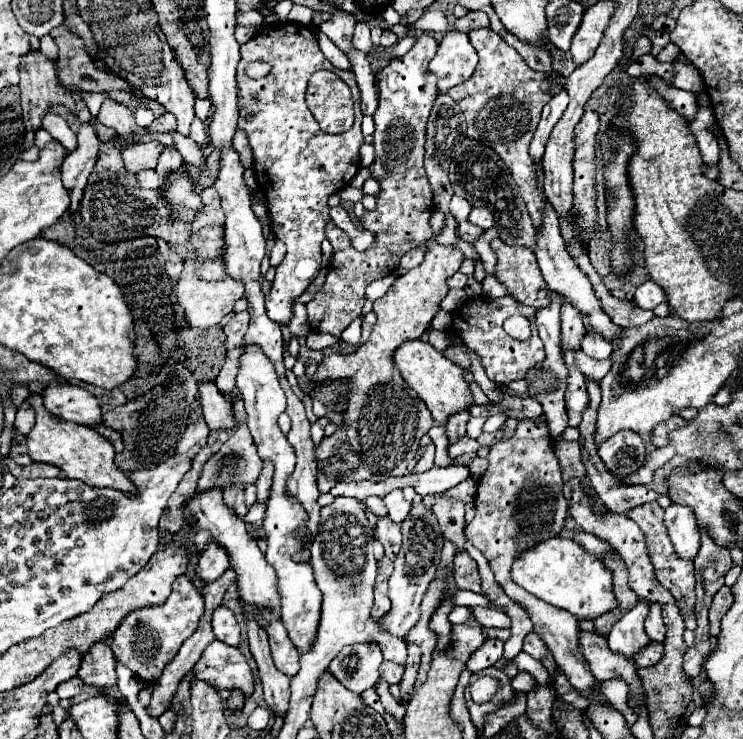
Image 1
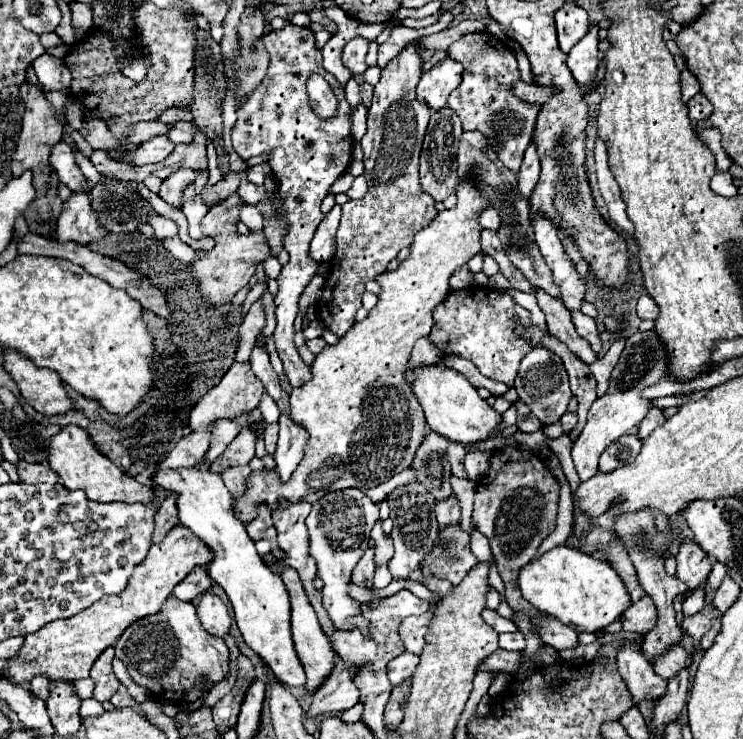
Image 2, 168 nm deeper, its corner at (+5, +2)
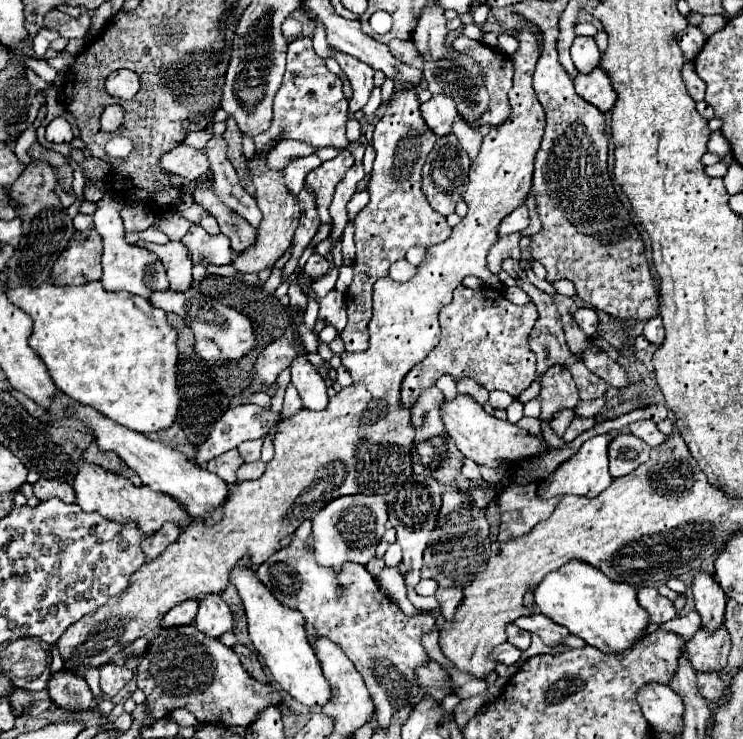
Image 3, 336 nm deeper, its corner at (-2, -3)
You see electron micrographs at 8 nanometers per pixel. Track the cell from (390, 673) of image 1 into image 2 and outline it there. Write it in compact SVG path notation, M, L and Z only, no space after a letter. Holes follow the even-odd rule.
M404 651L404 653L398 655L396 659L392 659L392 661L388 663L388 679L390 679L390 683L392 683L392 685L398 685L398 683L402 683L406 677L414 675L416 665L418 665L418 657L412 655L412 653L408 653L408 651Z

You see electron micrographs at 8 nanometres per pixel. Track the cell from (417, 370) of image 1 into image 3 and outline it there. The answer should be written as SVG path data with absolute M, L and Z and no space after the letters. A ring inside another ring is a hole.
M459 394L455 400L443 402L441 412L443 412L441 414L443 424L449 436L453 438L453 442L457 444L457 448L463 452L465 458L471 458L479 466L499 468L503 464L513 464L513 462L535 458L535 456L541 456L543 452L549 452L547 444L543 444L543 438L531 436L529 432L525 432L523 428L511 422L503 422L503 420L497 420L495 416L489 416L483 410L483 406L477 404L471 396Z

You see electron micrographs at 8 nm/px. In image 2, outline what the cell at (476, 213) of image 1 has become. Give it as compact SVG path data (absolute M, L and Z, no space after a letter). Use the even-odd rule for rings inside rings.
M488 207L486 211L482 211L482 215L478 217L478 221L480 221L480 225L482 225L484 229L496 231L496 229L500 227L500 215L498 215L498 211L494 211L492 207Z

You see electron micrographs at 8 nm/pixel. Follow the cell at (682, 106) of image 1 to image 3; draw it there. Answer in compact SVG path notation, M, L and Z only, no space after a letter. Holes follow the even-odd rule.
M687 62L687 64L683 66L683 80L685 80L687 92L695 96L695 102L703 100L703 96L705 96L705 84L703 84L703 80L697 76L693 62Z

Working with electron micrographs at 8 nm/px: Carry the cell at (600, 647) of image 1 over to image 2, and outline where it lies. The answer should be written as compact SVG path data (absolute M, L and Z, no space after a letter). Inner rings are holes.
M554 617L542 619L542 621L538 623L538 633L540 633L540 637L542 637L542 641L544 641L546 645L550 645L550 647L554 647L554 649L558 649L558 651L574 649L574 647L580 643L580 641L578 641L578 633L576 633L572 627L560 623L560 621L554 619Z

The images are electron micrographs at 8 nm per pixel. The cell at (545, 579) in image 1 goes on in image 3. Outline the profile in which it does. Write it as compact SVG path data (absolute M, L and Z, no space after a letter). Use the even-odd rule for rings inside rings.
M569 562L547 574L535 588L537 608L553 622L565 626L571 634L607 654L621 654L633 648L649 626L647 612L637 602L637 590L629 584L615 584L597 568L583 562Z

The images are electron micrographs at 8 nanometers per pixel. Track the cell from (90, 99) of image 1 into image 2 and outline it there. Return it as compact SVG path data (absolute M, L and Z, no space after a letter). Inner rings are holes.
M44 53L32 65L34 65L34 71L36 71L38 83L46 91L60 91L64 95L72 95L72 89L70 89L72 77L70 77L70 71L68 71L64 59L54 57L50 53Z

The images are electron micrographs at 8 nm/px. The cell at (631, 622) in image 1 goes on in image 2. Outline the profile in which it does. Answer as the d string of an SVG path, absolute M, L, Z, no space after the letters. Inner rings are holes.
M626 641L616 655L616 667L626 681L634 703L642 699L660 699L666 691L666 679L658 677L644 659L640 641Z

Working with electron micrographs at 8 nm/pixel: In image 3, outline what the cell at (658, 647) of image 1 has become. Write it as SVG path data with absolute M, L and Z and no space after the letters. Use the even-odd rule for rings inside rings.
M697 672L697 686L705 700L719 702L725 698L725 682L719 678L717 672L705 672L705 674Z

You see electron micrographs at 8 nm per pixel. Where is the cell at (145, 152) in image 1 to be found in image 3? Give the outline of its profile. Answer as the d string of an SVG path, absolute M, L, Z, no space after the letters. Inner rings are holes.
M185 144L173 148L173 152L163 154L161 166L167 172L177 174L185 180L195 180L195 178L209 172L209 160L207 160L205 152L195 150L191 146L185 146Z

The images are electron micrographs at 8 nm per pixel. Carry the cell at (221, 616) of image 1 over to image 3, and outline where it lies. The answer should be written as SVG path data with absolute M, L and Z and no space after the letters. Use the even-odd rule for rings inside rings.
M207 594L203 600L199 600L195 626L199 628L199 632L211 638L217 638L223 632L231 630L233 614L219 594Z

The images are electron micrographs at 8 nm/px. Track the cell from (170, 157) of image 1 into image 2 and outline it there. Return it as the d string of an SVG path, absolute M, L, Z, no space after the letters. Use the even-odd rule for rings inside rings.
M174 171L170 173L164 181L162 181L162 187L160 187L160 197L168 203L172 203L174 208L181 208L181 203L179 202L182 195L182 189L194 181L194 171Z

